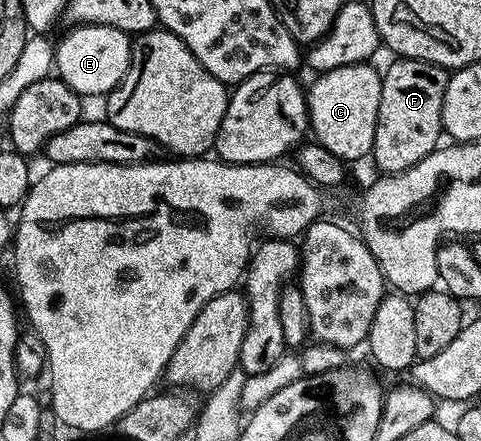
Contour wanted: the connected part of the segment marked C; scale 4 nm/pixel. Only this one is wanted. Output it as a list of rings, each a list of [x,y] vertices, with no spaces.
[[[370,62],[350,63],[344,67],[334,67],[331,71],[324,71],[316,74],[315,84],[305,91],[307,110],[309,112],[310,130],[315,130],[319,143],[328,151],[328,156],[344,161],[350,159],[363,159],[372,154],[375,146],[375,126],[377,125],[377,113],[381,101],[381,85],[383,76],[377,70],[371,68]]]

